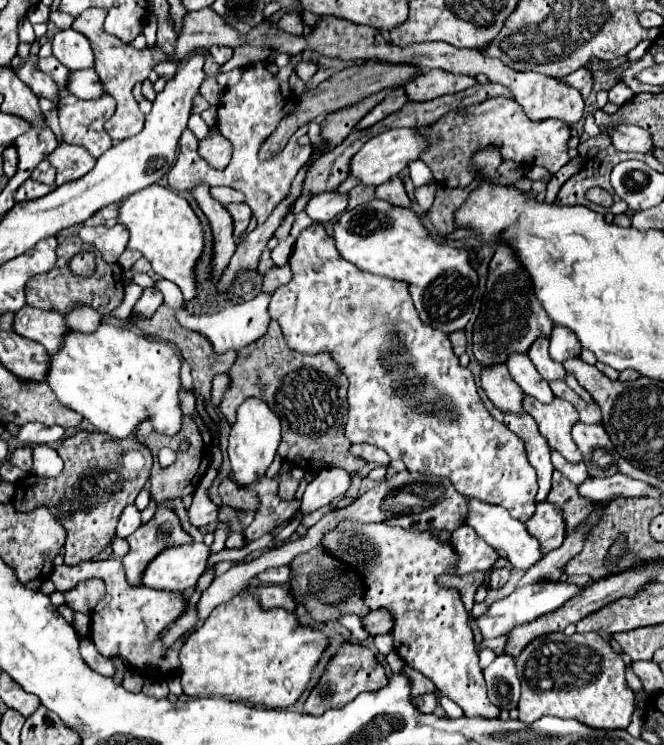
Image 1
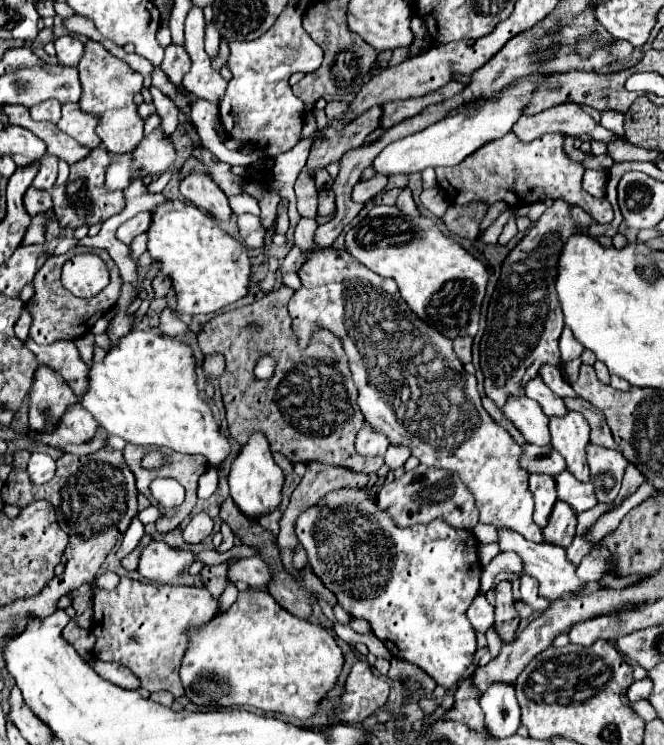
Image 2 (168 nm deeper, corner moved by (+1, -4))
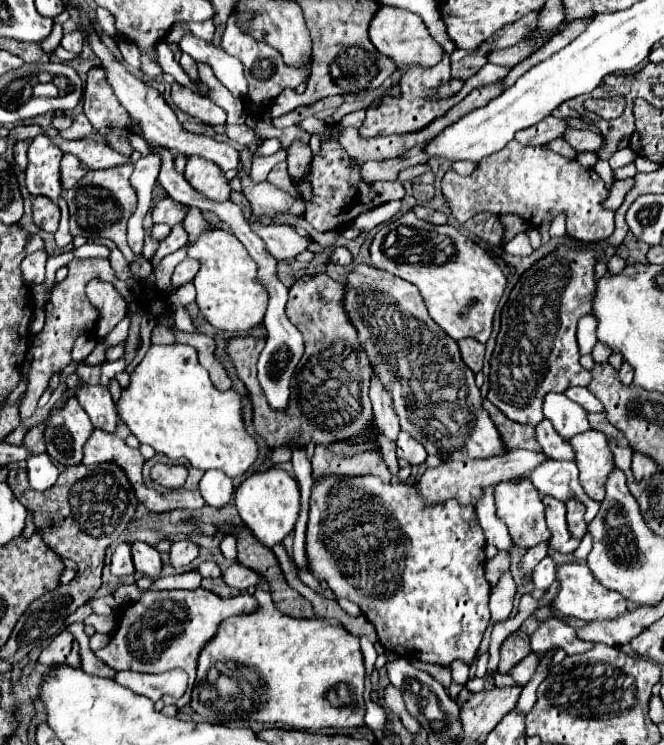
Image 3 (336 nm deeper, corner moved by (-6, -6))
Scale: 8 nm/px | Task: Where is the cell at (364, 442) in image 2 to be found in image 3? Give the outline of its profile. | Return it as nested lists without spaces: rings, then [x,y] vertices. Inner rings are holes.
[[[374,369],[372,373],[372,383],[370,383],[370,401],[372,401],[372,409],[374,409],[374,419],[380,427],[380,431],[396,441],[398,433],[400,433],[400,423],[398,423],[398,415],[394,413],[394,403],[392,397],[388,393],[388,389],[384,389],[384,385],[380,383],[380,377]]]

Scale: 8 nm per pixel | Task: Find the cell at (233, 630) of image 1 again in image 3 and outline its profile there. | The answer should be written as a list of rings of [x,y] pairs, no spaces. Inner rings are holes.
[[[256,589],[254,596],[258,599],[260,607],[256,613],[244,615],[244,617],[230,617],[220,627],[216,637],[202,649],[198,659],[198,677],[196,681],[206,681],[206,673],[210,669],[222,669],[226,661],[234,661],[234,665],[248,665],[254,671],[260,673],[260,677],[266,681],[266,703],[262,703],[262,709],[254,711],[254,721],[260,723],[282,723],[288,729],[348,729],[348,727],[364,727],[364,657],[360,651],[360,639],[346,631],[342,625],[330,625],[326,619],[294,619],[288,615],[282,615],[270,592]],[[342,687],[350,689],[350,697],[354,699],[354,705],[342,705]]]

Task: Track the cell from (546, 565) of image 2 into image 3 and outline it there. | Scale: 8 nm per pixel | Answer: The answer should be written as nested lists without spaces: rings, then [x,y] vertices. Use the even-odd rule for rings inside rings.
[[[584,563],[558,565],[556,575],[562,581],[562,589],[552,601],[552,605],[566,617],[576,617],[582,621],[604,621],[604,619],[616,619],[626,611],[626,599],[620,593],[602,587]]]

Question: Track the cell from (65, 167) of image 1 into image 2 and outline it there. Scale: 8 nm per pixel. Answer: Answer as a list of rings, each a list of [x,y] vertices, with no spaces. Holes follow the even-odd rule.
[[[103,147],[93,149],[91,155],[87,155],[87,159],[79,159],[79,163],[69,165],[71,173],[69,173],[67,185],[61,185],[61,187],[55,185],[51,189],[55,215],[63,227],[75,229],[81,225],[103,223],[105,219],[109,219],[111,215],[119,213],[125,207],[123,191],[107,191],[103,187],[103,175],[105,175],[105,167],[109,165],[109,161],[111,161],[111,155],[107,153],[107,149],[103,149]],[[71,183],[79,183],[79,185],[71,185]]]

